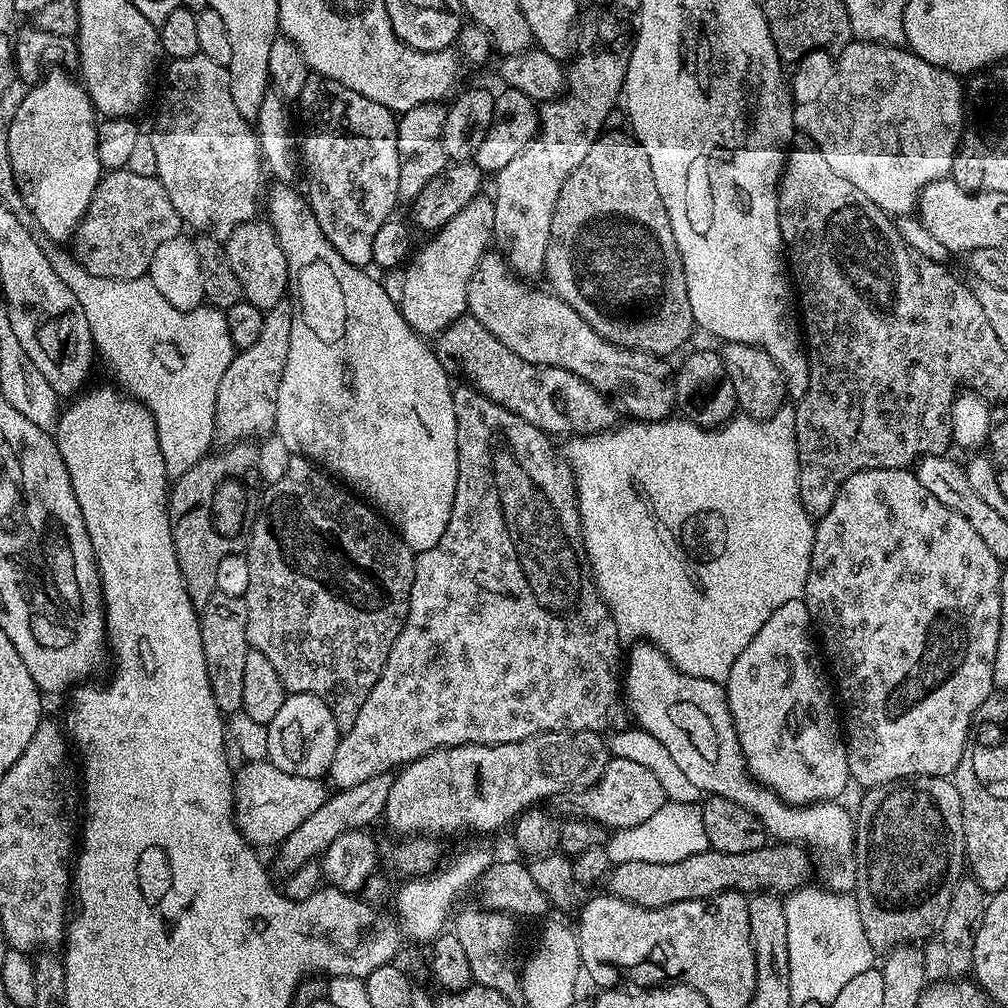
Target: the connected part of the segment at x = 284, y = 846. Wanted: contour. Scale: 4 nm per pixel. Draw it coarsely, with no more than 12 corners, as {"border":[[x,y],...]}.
{"border":[[392,772],[333,791],[275,849],[296,872],[384,815]]}

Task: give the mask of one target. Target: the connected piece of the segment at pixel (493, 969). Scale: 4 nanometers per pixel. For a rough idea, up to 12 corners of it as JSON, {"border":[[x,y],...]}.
{"border":[[461,907],[454,931],[472,979],[519,1001],[517,921]]}

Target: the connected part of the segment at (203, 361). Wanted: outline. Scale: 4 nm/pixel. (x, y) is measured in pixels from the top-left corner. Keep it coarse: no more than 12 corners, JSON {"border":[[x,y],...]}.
{"border":[[72,252],[99,359],[144,404],[170,478],[209,455],[234,349],[224,312]]}

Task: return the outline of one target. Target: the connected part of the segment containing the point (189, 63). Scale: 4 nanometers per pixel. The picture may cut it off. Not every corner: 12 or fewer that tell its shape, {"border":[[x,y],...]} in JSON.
{"border":[[225,65],[167,66],[150,129],[193,233],[261,211],[266,169]]}

